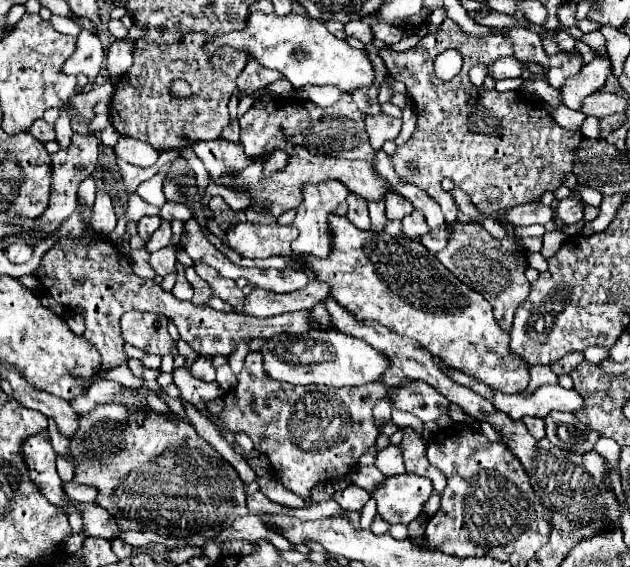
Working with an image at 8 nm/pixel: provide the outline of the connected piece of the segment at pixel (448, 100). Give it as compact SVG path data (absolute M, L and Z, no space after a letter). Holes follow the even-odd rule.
M451 19L443 21L439 33L425 35L419 41L419 49L409 49L409 51L403 51L403 53L381 49L381 59L385 61L387 71L393 75L393 79L407 85L407 91L409 91L409 95L415 103L417 115L419 115L417 129L415 129L411 141L397 147L395 155L391 155L395 171L401 177L405 177L407 183L415 183L417 187L421 187L436 202L438 202L440 182L444 178L451 179L455 183L455 187L463 189L469 195L471 203L477 205L477 209L485 214L481 218L482 222L491 217L499 223L505 224L509 221L498 216L501 209L509 209L509 207L523 205L523 203L529 203L529 201L539 201L545 191L555 191L557 187L561 187L563 175L573 169L573 157L575 157L573 149L579 147L583 137L581 137L581 133L567 131L567 129L559 127L541 105L523 99L517 91L499 93L495 89L493 91L475 89L469 81L469 69L479 65L481 61L497 59L497 54L498 56L513 56L513 46L510 39L502 35L493 35L493 33L485 35L485 37L467 35ZM447 47L453 47L463 55L463 69L451 81L441 81L433 73L433 59ZM409 165L415 165L417 171L409 171ZM489 185L495 185L503 191L503 197L497 205L489 205L485 201L485 197L481 195L483 189L489 187Z

